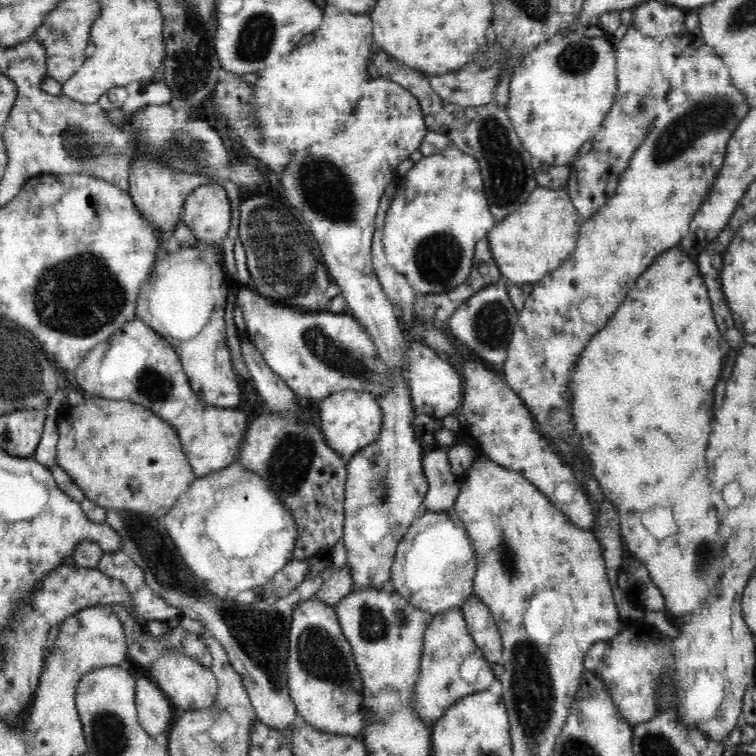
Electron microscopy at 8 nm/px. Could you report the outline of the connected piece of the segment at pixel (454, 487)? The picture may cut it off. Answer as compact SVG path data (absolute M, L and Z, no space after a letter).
M437 448L425 454L422 458L422 468L429 484L422 510L452 510L459 493L460 477L450 472L446 449Z

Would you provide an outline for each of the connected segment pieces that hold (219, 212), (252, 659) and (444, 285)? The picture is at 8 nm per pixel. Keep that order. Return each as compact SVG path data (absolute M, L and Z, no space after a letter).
M204 184L204 186L198 186L187 196L181 220L190 228L200 243L206 243L208 247L223 251L224 239L230 230L230 212L231 202L225 188L217 184Z
M108 510L104 523L118 531L122 537L122 552L142 567L145 581L154 594L179 609L181 615L199 620L224 647L230 664L241 676L243 687L261 723L283 733L290 732L300 721L287 688L286 659L291 620L296 606L314 597L320 590L326 573L320 571L313 577L306 577L296 590L275 602L255 601L244 605L222 599L206 590L204 583L194 577L190 567L178 554L162 520L127 510Z
M453 146L452 150L446 148L446 152L440 152L436 156L423 156L408 172L406 180L398 186L398 194L389 206L390 210L381 230L388 265L403 274L412 286L416 299L428 294L450 292L464 284L472 271L476 242L484 238L497 222L484 194L479 162Z

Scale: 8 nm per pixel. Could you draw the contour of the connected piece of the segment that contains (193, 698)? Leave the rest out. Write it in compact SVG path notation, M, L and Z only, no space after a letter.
M165 652L146 672L150 680L168 697L176 711L206 710L212 708L218 696L218 683L211 668L202 666L197 660L179 652Z

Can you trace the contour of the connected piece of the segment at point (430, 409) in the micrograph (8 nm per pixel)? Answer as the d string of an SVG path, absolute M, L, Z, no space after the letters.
M420 340L409 344L407 354L407 374L410 379L411 398L415 408L419 408L430 418L443 419L449 414L456 414L463 399L464 381L457 369L442 360L431 348Z

